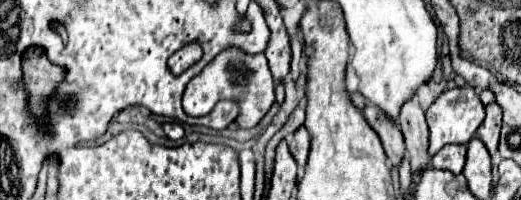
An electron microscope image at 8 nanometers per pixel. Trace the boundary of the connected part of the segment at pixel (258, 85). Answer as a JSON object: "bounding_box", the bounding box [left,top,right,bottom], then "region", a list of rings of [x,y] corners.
{"bounding_box":[183,48,275,128],"region":[[[229,48],[219,56],[215,56],[213,62],[209,62],[203,68],[203,72],[187,84],[183,92],[183,110],[189,116],[203,116],[203,114],[209,114],[219,100],[235,100],[239,104],[241,114],[235,122],[241,128],[257,126],[275,102],[275,84],[273,84],[273,76],[269,72],[265,54],[245,56],[243,52]]]}

